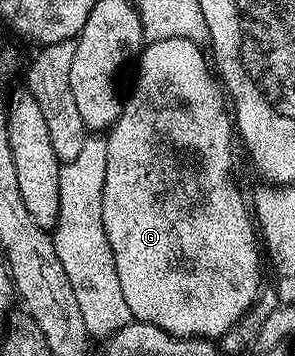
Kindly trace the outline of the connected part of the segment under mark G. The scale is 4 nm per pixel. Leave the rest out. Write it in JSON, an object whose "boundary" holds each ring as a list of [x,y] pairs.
{"boundary":[[[164,38],[163,40],[149,41],[143,47],[140,55],[137,57],[138,64],[138,81],[134,84],[130,96],[125,97],[122,105],[122,116],[114,123],[114,127],[109,129],[108,135],[105,137],[108,146],[108,170],[104,174],[104,202],[102,203],[102,213],[104,214],[104,234],[108,234],[108,246],[112,246],[112,258],[116,262],[116,275],[120,277],[120,291],[124,293],[124,302],[128,302],[128,310],[134,320],[139,320],[145,324],[152,326],[160,326],[160,330],[164,330],[173,336],[200,336],[203,338],[220,338],[226,331],[233,326],[237,320],[248,309],[254,305],[254,299],[258,297],[259,292],[264,287],[262,281],[262,264],[264,268],[264,260],[260,255],[260,236],[256,231],[255,221],[252,219],[251,209],[248,207],[248,200],[242,197],[242,192],[238,189],[238,184],[234,181],[234,172],[230,169],[230,136],[232,140],[232,116],[228,111],[228,96],[224,91],[219,77],[212,71],[211,61],[208,59],[207,53],[203,51],[197,44],[193,44],[188,38]]]}

